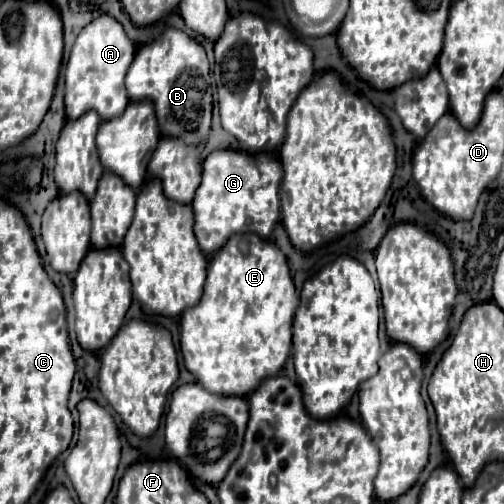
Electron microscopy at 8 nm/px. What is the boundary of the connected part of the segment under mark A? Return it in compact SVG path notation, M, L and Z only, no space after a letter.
M103 14L101 18L95 18L89 26L85 26L85 30L81 30L71 48L65 74L67 120L77 120L89 110L95 110L103 122L121 116L129 104L129 96L125 90L125 74L133 58L135 58L135 46L125 36L123 26L115 18Z

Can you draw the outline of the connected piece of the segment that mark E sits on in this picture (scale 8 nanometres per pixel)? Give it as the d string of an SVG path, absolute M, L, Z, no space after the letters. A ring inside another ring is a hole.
M233 234L211 258L201 302L181 316L181 352L185 368L211 394L249 396L265 378L277 376L283 370L291 350L291 322L297 304L299 296L283 252L271 240L263 240L257 234Z

